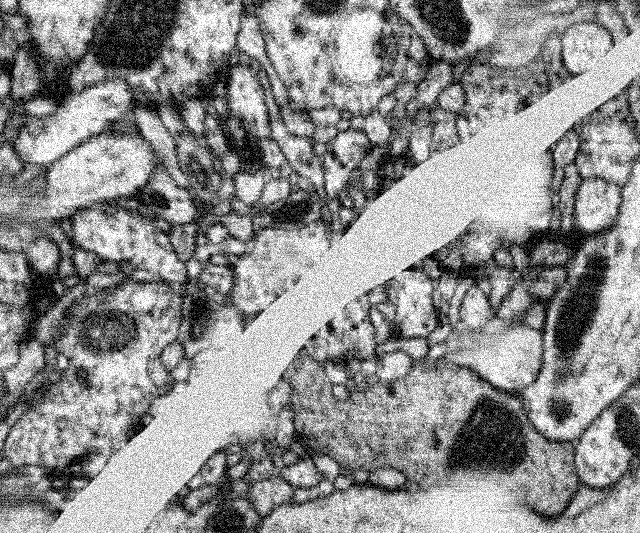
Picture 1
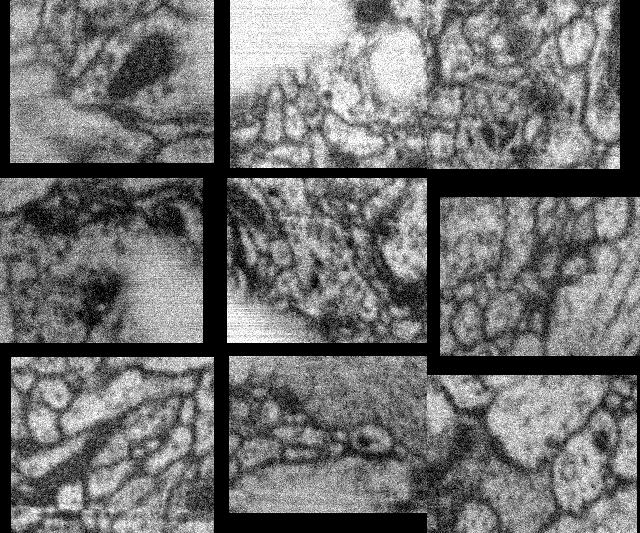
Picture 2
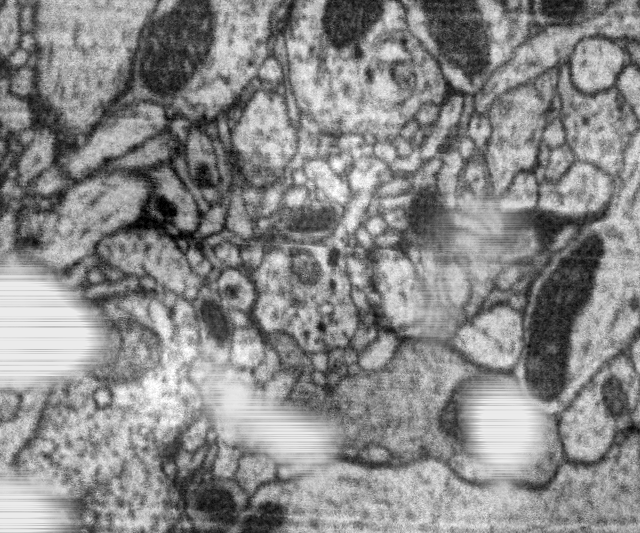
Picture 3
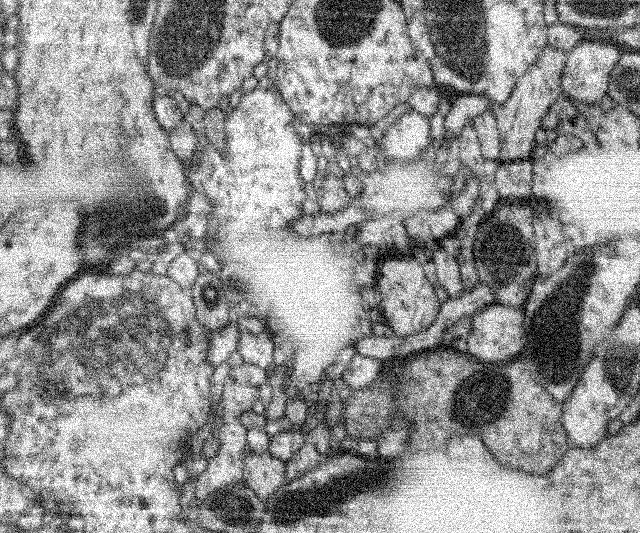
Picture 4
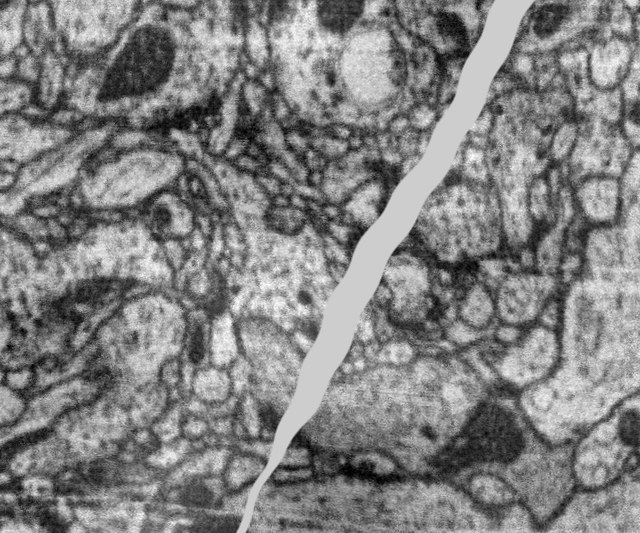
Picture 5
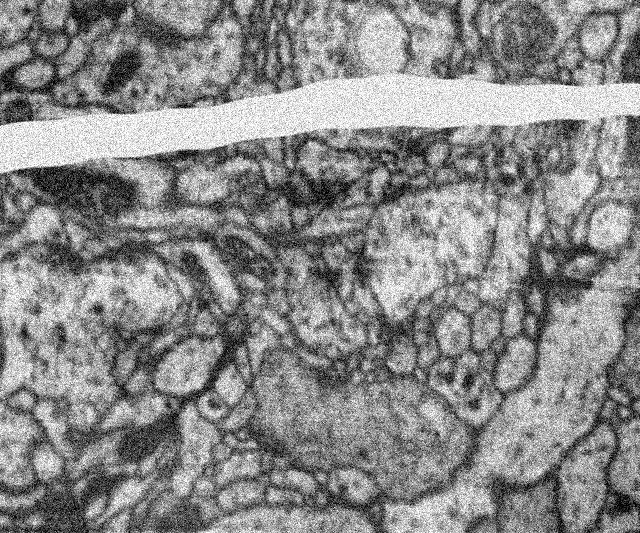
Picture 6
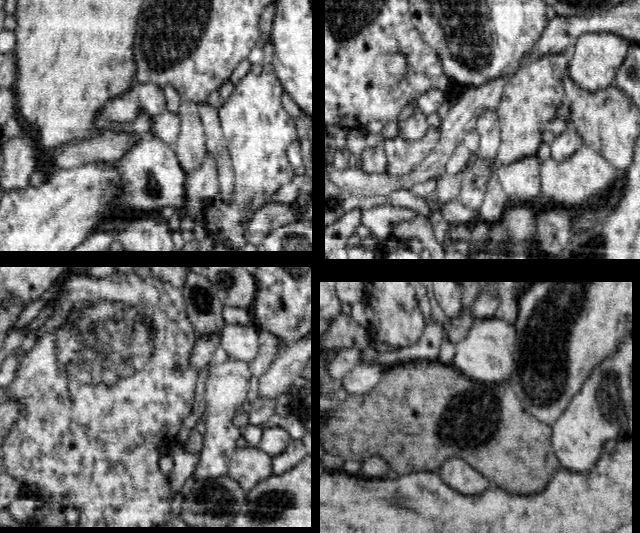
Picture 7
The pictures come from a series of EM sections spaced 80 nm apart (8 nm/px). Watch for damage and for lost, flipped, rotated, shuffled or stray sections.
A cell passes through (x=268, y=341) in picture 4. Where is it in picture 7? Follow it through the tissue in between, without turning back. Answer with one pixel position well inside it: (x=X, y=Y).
(x=241, y=343)

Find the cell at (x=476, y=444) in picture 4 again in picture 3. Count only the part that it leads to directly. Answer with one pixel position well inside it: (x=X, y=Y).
(x=473, y=469)

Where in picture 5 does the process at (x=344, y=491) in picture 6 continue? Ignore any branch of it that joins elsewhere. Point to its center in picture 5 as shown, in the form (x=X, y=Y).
(x=379, y=465)

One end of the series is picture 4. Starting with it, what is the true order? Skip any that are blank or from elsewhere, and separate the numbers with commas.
4, 7, 3, 1, 5, 2, 6

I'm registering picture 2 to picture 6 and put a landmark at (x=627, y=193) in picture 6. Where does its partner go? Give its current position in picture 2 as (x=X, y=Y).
(x=604, y=159)

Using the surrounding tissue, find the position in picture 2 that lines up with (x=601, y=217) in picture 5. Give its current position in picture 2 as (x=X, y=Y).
(x=603, y=230)

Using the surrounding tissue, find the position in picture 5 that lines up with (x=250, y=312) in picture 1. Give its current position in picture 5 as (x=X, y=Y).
(x=245, y=319)

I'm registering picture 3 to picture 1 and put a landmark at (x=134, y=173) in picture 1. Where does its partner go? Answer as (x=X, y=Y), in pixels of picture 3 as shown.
(x=152, y=193)

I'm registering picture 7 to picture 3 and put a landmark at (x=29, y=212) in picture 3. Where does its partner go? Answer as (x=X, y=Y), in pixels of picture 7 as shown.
(x=20, y=196)

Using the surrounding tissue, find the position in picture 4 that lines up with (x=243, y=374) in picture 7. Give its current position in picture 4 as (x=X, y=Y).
(x=253, y=380)

